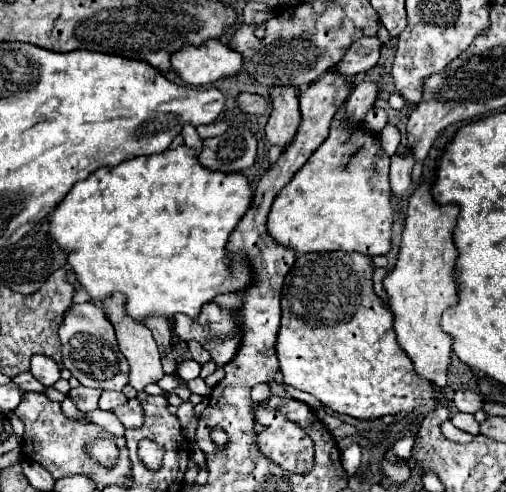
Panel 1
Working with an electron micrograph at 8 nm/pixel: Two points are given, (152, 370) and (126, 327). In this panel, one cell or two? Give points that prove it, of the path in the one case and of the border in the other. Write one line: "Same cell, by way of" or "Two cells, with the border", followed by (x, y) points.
Same cell, by way of (137, 349)

